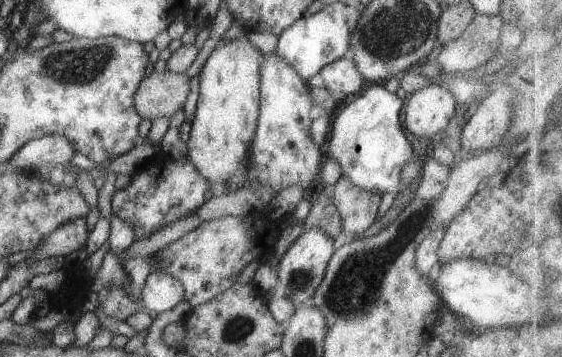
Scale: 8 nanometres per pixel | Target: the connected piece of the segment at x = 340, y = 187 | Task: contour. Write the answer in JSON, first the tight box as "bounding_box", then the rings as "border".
{"bounding_box":[331,176,379,237],"border":[[[341,176],[333,186],[331,198],[342,221],[342,231],[355,233],[356,237],[375,221],[379,204],[379,192],[357,187],[348,177]]]}

